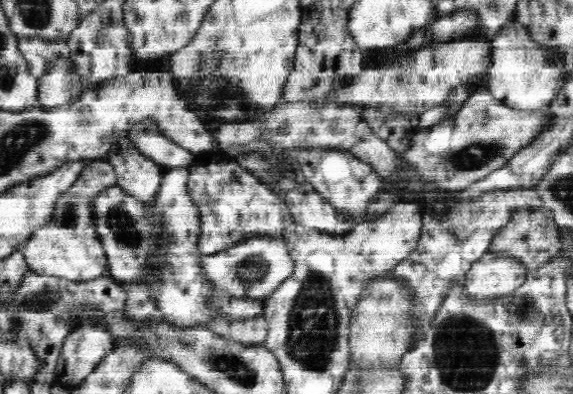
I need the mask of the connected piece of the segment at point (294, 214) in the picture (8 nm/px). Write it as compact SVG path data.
M306 181L291 191L284 192L282 198L294 223L302 224L310 231L340 236L355 227L352 220L344 219L344 216Z

